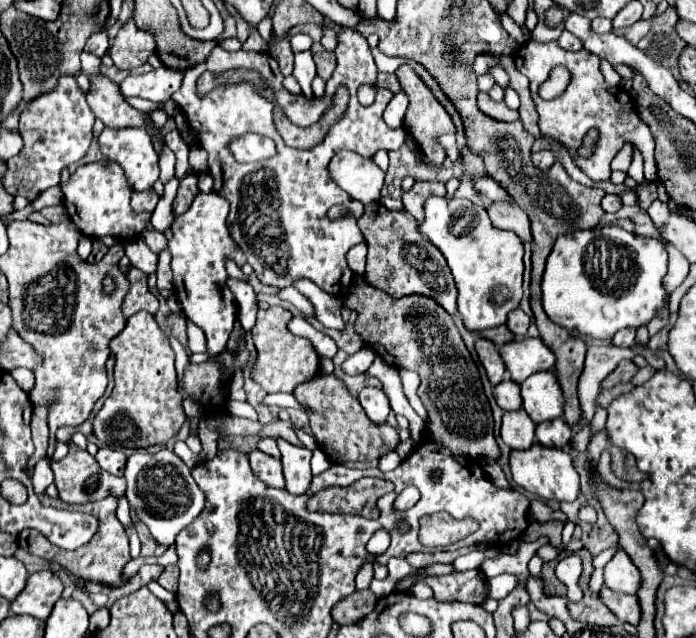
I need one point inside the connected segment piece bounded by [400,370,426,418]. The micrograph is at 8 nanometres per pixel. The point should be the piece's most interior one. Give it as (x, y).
(410, 380)

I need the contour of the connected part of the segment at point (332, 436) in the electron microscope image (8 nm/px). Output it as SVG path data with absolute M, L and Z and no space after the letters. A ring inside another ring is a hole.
M318 374L318 378L310 382L302 382L302 386L296 386L294 390L296 400L306 408L306 414L310 418L310 428L312 434L318 442L318 448L334 462L334 464L344 464L344 462L370 462L376 460L400 444L400 436L396 428L382 424L374 426L366 418L364 410L360 408L358 398L354 398L346 384L334 376L334 374Z

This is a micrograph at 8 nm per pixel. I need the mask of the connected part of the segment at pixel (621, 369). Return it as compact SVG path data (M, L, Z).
M626 360L626 362L620 362L618 366L616 366L616 370L610 374L610 378L604 378L602 380L602 388L612 388L612 386L616 386L618 382L630 382L632 380L632 376L636 374L636 366L634 366L634 362L630 362L630 360Z

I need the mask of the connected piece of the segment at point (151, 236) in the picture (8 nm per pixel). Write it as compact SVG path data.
M155 230L143 231L141 233L141 238L146 245L157 254L166 249L168 245L165 235Z

